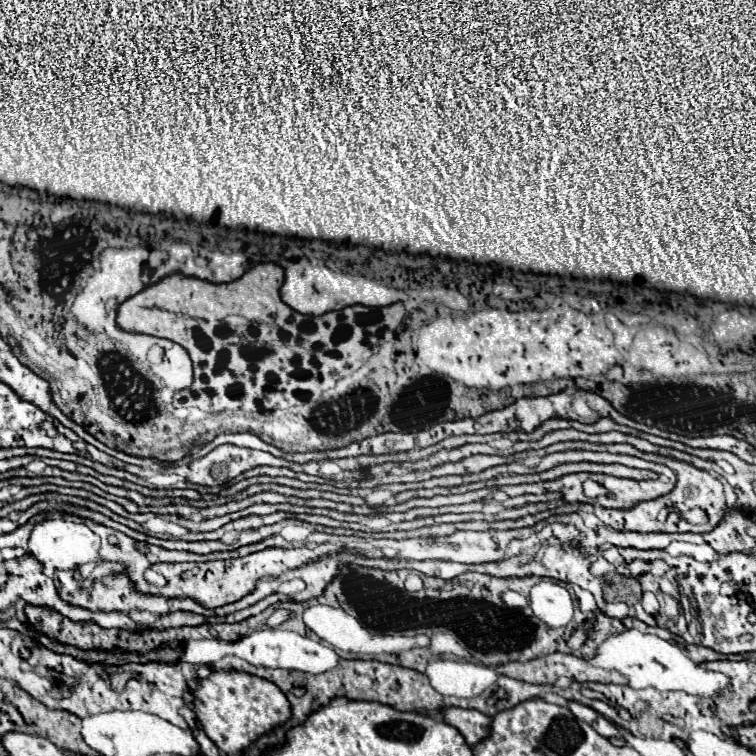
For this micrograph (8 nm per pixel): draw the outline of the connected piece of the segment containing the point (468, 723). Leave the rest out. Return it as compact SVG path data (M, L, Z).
M448 706L440 710L440 716L446 724L454 726L466 738L468 746L474 746L476 742L488 736L490 718L478 710L464 710L464 708Z

